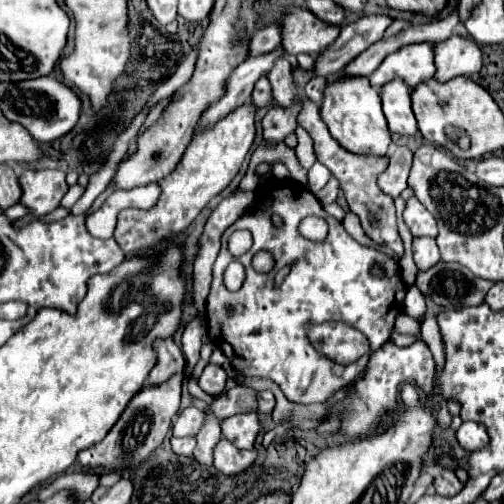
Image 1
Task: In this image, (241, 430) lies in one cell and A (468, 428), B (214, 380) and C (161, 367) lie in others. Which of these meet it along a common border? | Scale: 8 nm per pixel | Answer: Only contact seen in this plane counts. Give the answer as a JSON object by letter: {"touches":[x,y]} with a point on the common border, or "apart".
{"A":"apart","B":"apart","C":"apart"}

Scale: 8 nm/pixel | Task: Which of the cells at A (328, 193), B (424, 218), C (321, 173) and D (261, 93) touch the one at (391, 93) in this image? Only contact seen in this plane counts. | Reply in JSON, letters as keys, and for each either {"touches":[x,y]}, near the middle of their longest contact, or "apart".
{"A":"apart","B":"apart","C":"apart","D":"apart"}

